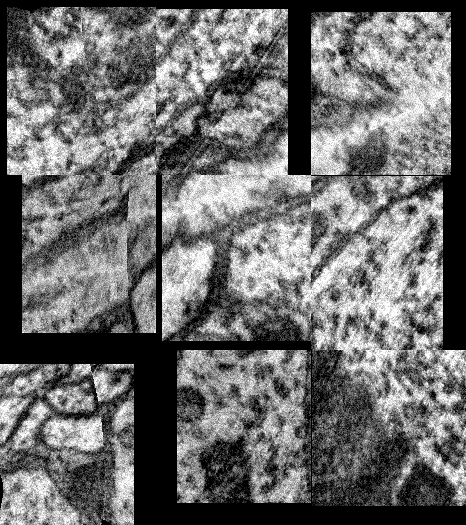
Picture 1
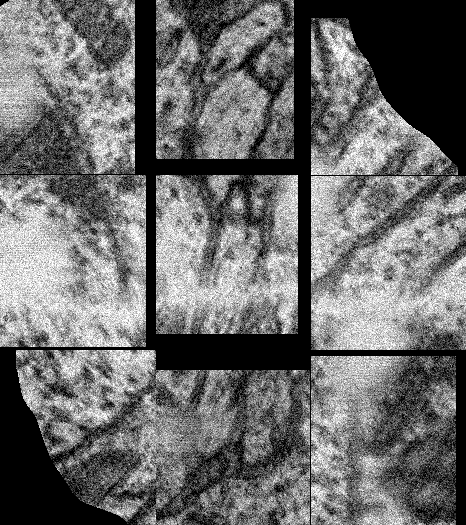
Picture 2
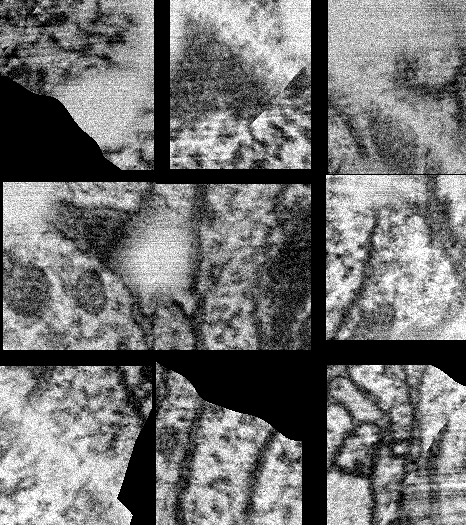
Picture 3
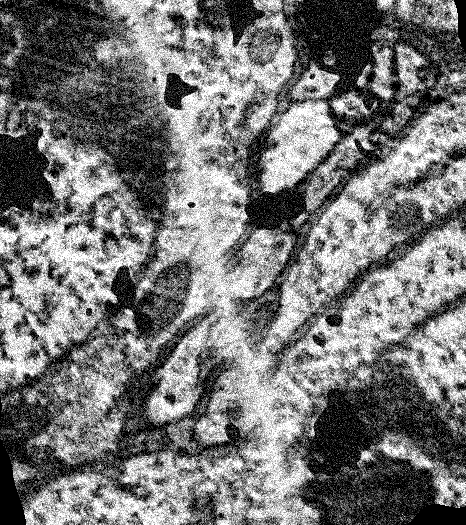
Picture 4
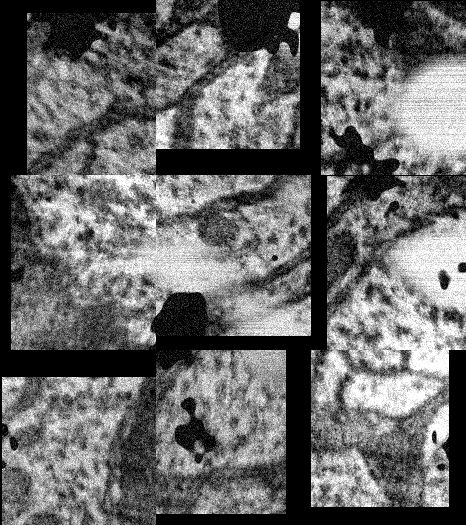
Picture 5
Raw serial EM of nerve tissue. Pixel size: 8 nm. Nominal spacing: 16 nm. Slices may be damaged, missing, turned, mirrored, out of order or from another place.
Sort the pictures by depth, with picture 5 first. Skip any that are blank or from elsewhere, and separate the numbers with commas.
5, 4, 3, 2, 1

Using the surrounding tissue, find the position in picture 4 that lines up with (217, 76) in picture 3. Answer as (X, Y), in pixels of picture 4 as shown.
(131, 130)

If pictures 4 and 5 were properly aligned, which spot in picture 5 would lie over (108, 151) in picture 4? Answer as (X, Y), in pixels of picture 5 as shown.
(31, 245)

